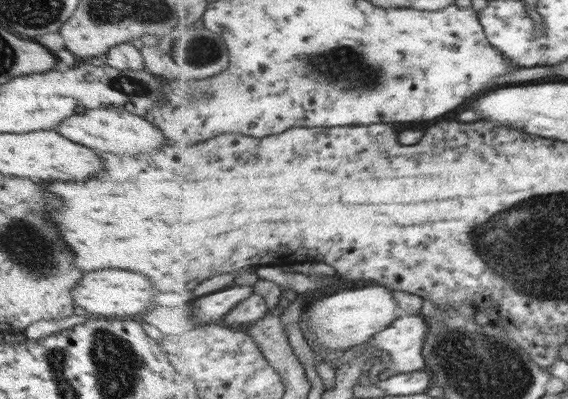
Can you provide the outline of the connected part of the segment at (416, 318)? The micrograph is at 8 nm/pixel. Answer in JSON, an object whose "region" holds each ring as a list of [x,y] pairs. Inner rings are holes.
{"region":[[[402,313],[386,331],[374,337],[375,346],[392,356],[392,374],[428,368],[424,354],[428,330],[429,324],[422,314]]]}

